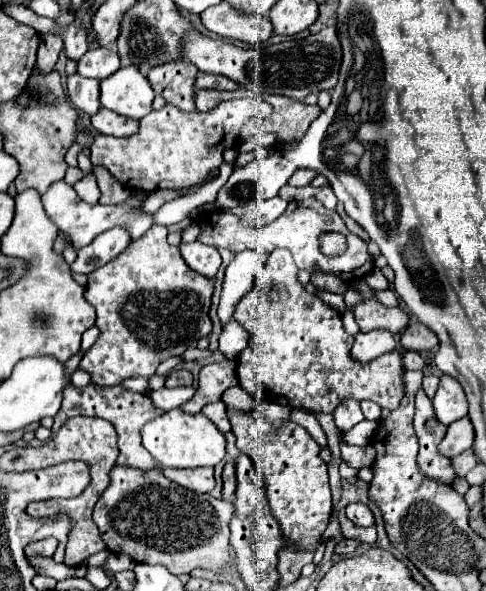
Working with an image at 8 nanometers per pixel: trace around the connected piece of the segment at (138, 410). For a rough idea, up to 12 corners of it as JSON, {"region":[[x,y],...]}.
{"region":[[69,385],[55,423],[107,419],[119,435],[119,465],[159,467],[141,445],[157,417],[149,395],[121,385]]}

